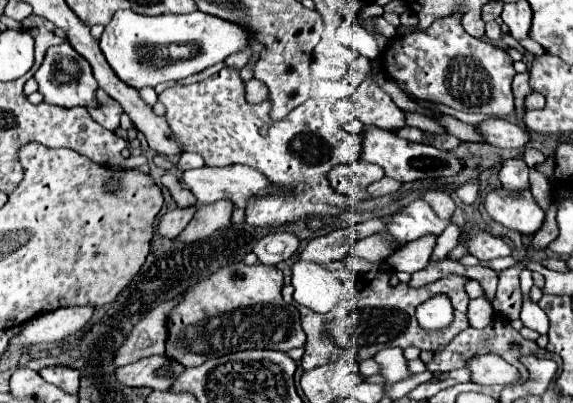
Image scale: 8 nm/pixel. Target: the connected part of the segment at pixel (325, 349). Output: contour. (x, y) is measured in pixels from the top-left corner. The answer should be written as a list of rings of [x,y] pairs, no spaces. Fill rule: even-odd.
[[[375,262],[373,264],[373,280],[365,280],[365,288],[361,290],[361,298],[357,300],[357,304],[345,304],[349,308],[339,308],[335,306],[333,312],[329,314],[317,314],[305,306],[297,306],[297,310],[301,312],[301,324],[303,330],[307,334],[307,344],[305,344],[305,354],[301,358],[301,366],[303,370],[313,370],[317,366],[335,362],[339,358],[357,358],[357,360],[367,360],[373,358],[373,354],[377,354],[377,350],[383,350],[385,346],[399,346],[399,348],[407,348],[407,346],[417,346],[421,350],[439,350],[443,346],[447,346],[453,336],[457,336],[461,330],[465,330],[467,324],[467,304],[469,304],[469,296],[465,294],[463,286],[465,286],[467,278],[451,274],[445,276],[433,284],[421,286],[421,288],[413,288],[407,284],[399,284],[399,286],[389,286],[389,274],[383,268],[383,262]],[[433,294],[445,294],[451,302],[453,302],[453,310],[455,310],[455,318],[453,318],[453,326],[441,330],[441,332],[421,332],[421,326],[415,318],[415,310],[421,302],[425,302],[425,298],[431,298]]]

